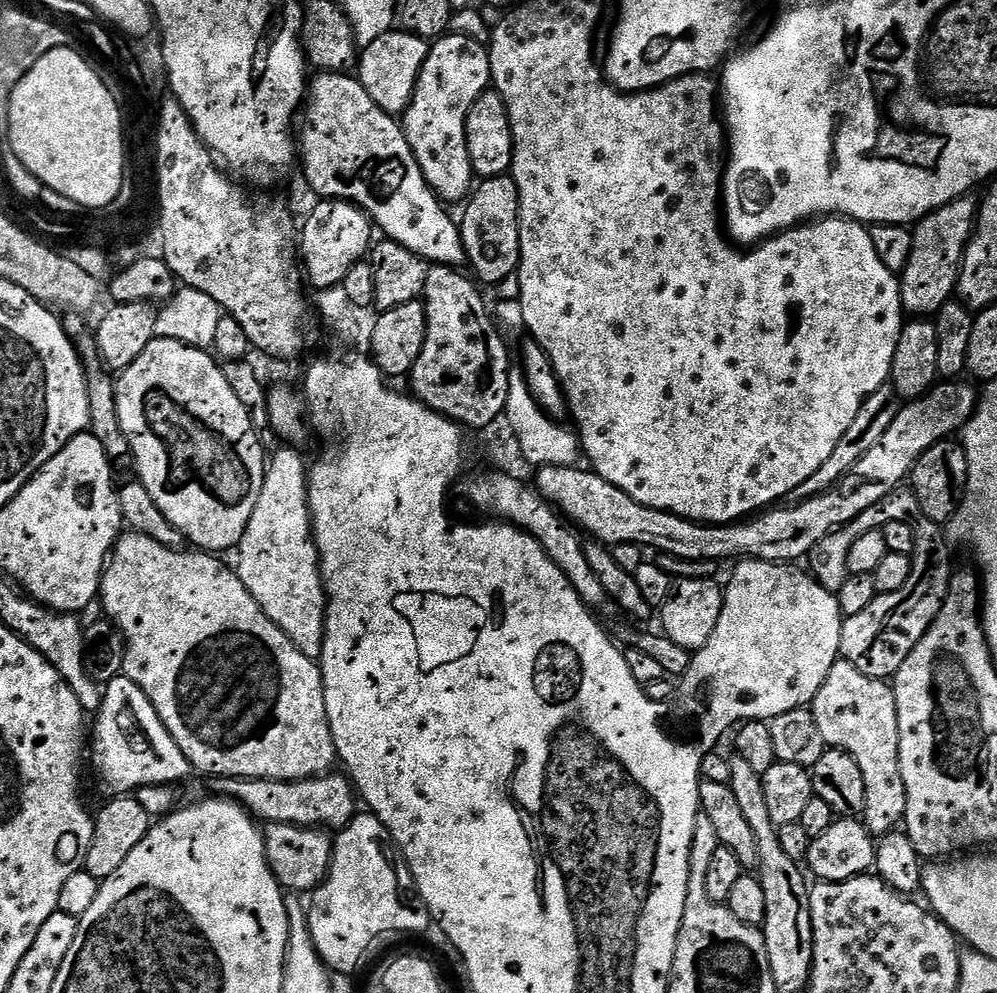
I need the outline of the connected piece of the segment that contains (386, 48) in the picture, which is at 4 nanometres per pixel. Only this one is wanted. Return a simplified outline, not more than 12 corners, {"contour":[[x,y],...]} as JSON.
{"contour":[[403,30],[363,45],[358,79],[391,116],[408,108],[429,41]]}

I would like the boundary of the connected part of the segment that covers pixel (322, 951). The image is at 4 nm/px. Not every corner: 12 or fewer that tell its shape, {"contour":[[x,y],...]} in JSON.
{"contour":[[357,815],[306,911],[333,973],[428,907],[384,823]]}

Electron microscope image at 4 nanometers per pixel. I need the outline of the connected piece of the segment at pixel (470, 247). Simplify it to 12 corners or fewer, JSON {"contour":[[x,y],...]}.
{"contour":[[514,177],[481,179],[458,220],[479,283],[520,266]]}

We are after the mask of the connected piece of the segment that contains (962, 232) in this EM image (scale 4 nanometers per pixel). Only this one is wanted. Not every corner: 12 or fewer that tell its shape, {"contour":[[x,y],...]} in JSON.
{"contour":[[960,196],[912,228],[899,277],[912,318],[953,299],[978,200]]}

